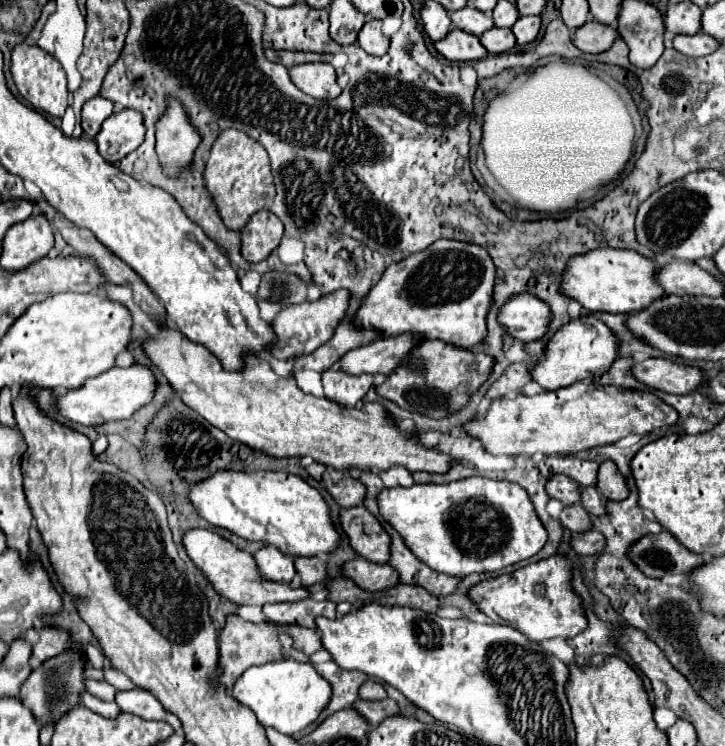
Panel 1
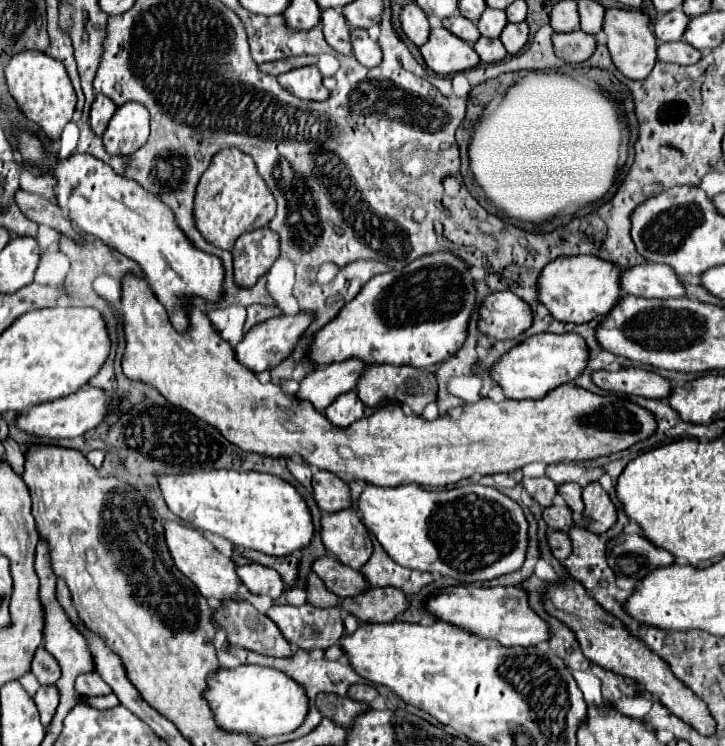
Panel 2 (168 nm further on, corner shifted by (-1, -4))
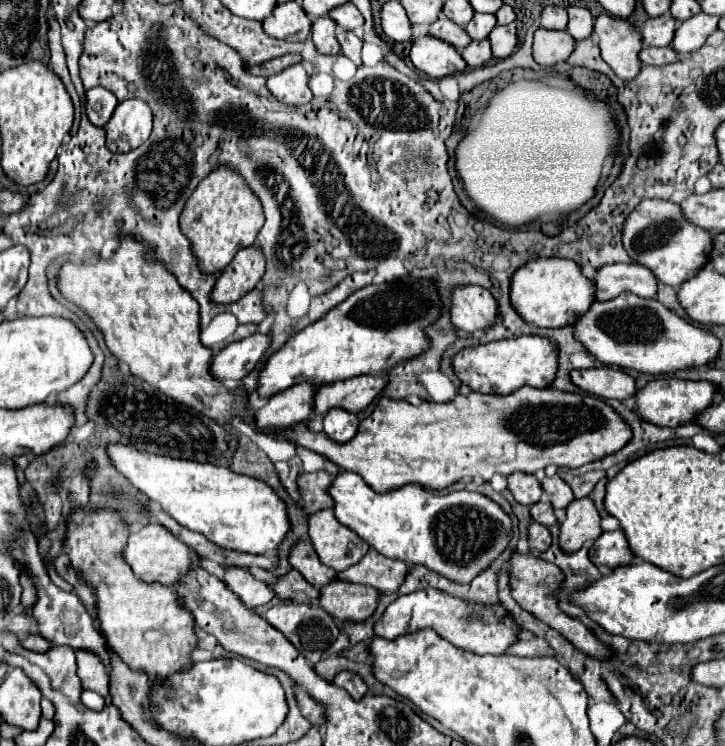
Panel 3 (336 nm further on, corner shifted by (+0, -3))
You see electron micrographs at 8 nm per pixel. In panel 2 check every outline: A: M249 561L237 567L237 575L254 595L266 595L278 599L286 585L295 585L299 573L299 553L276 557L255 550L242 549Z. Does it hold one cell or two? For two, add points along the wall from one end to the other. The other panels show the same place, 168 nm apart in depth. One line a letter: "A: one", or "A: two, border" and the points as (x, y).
A: two, border (249, 561), (262, 563), (273, 568), (286, 584)

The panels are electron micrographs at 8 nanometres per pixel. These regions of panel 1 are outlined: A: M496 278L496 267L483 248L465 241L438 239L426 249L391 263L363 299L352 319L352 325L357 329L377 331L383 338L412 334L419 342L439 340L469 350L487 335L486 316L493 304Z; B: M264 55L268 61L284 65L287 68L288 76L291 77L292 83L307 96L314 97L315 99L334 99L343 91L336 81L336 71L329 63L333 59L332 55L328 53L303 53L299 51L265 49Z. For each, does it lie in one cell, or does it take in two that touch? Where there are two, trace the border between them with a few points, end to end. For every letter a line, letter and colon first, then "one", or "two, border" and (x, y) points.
A: one
B: two, border (328, 62), (309, 61), (287, 68)

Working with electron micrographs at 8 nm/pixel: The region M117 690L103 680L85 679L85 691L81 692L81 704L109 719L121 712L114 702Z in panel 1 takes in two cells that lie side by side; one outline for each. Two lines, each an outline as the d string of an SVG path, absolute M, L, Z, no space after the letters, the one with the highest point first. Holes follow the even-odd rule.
M85 679L85 691L102 701L114 701L117 690L103 680Z
M86 691L81 692L80 699L82 705L91 709L94 713L99 713L109 719L115 719L121 712L120 707L118 707L116 702L102 701L101 699L94 697L94 695L90 695L90 693Z

